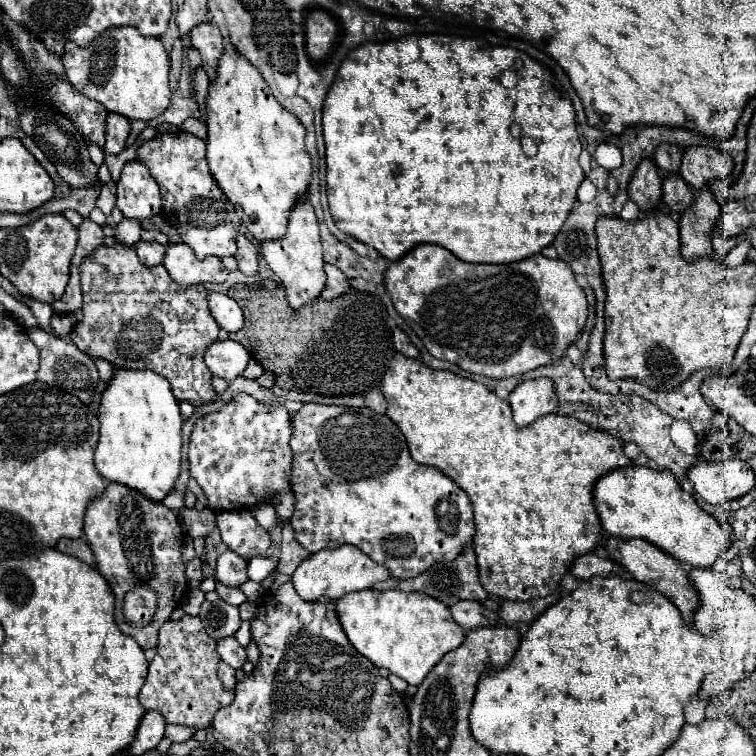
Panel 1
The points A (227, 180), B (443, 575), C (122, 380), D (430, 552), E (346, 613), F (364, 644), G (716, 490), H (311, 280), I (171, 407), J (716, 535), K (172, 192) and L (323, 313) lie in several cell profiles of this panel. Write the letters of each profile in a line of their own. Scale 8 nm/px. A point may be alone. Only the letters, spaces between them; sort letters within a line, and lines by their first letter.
A
B
C I
D
E F
G
H
J
K
L

